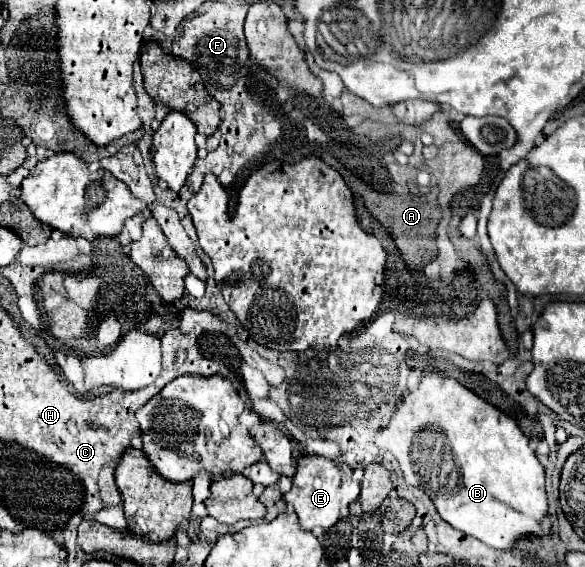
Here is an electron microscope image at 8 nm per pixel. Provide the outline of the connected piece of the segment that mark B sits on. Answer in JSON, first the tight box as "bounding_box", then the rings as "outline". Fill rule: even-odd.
{"bounding_box":[382,372,548,550],"outline":[[[434,372],[422,374],[418,386],[404,394],[402,404],[398,404],[398,412],[394,412],[394,420],[382,428],[382,448],[394,454],[404,478],[410,480],[410,484],[422,488],[432,498],[442,520],[446,520],[456,530],[472,534],[484,544],[500,550],[514,548],[514,542],[526,534],[542,534],[540,520],[546,516],[548,508],[544,468],[536,452],[530,448],[528,436],[518,428],[514,418],[482,400],[472,390],[464,388],[458,380]],[[422,428],[426,428],[426,432],[442,432],[446,438],[432,438],[432,454],[420,454],[418,468],[418,460],[414,460],[418,444],[414,444],[414,436],[418,436]]]}

